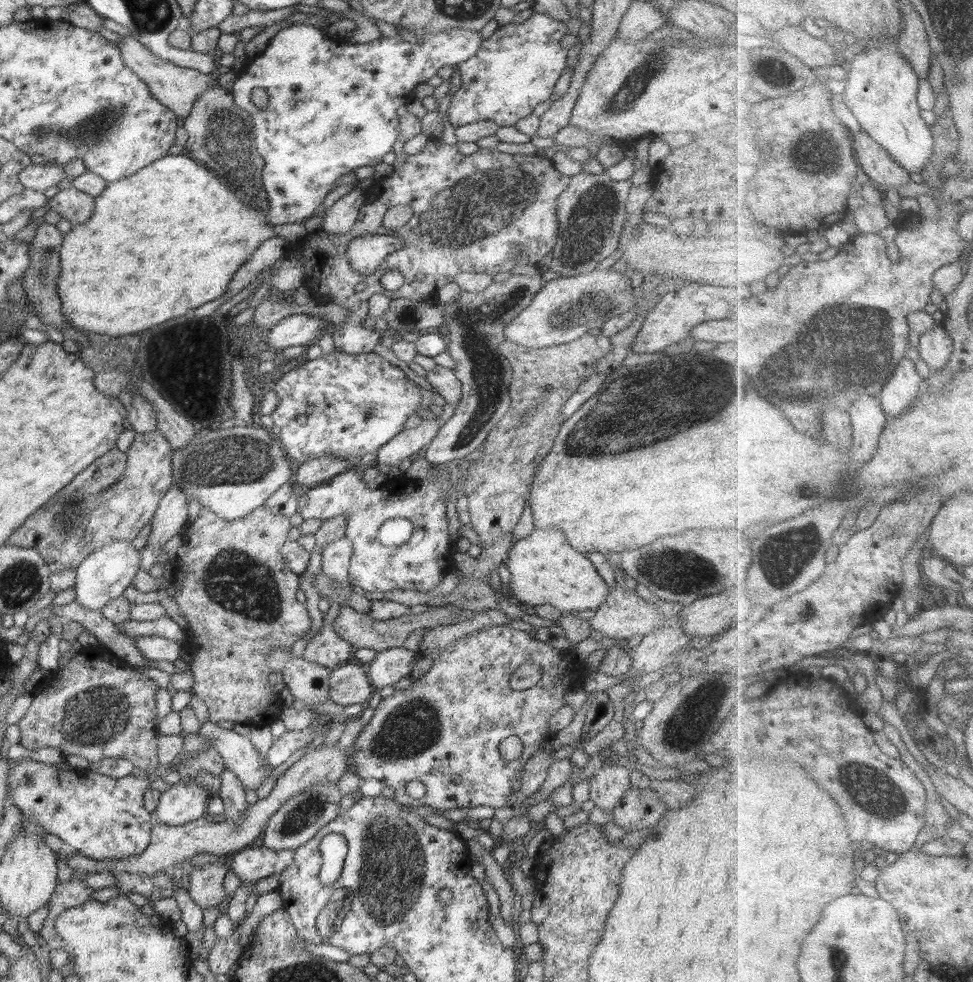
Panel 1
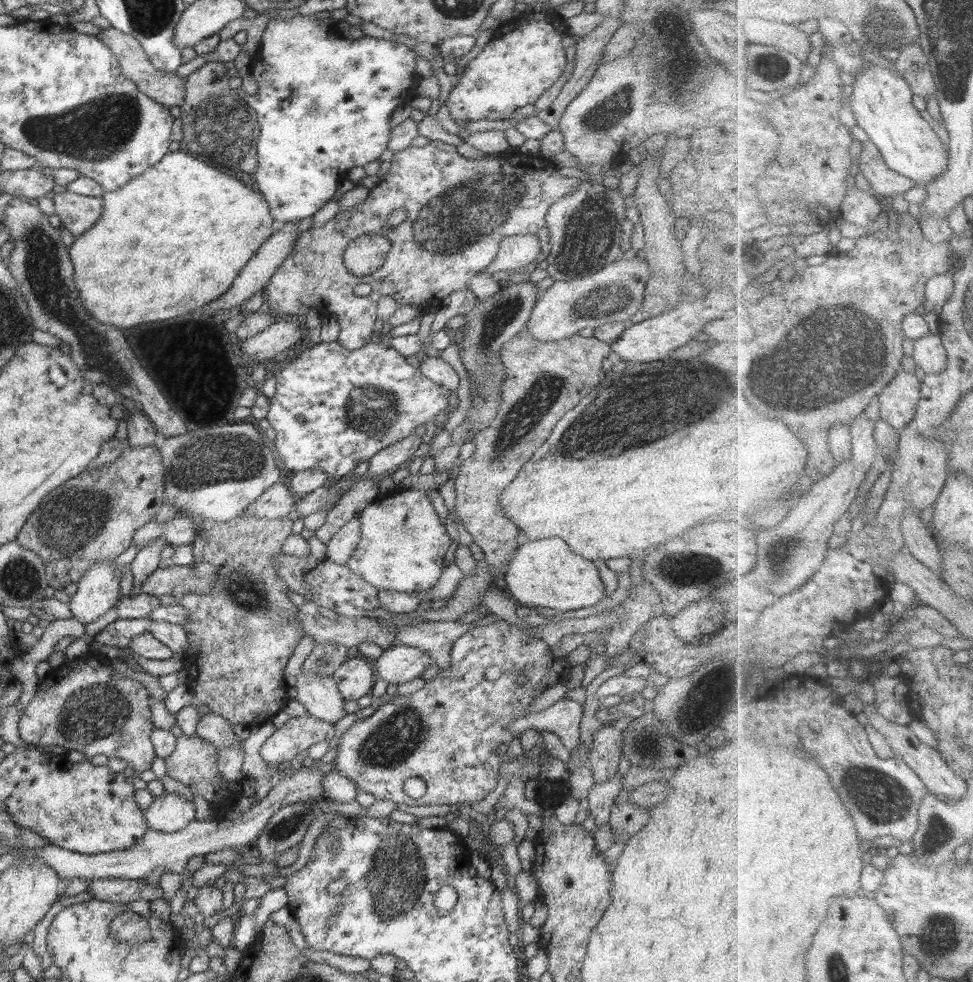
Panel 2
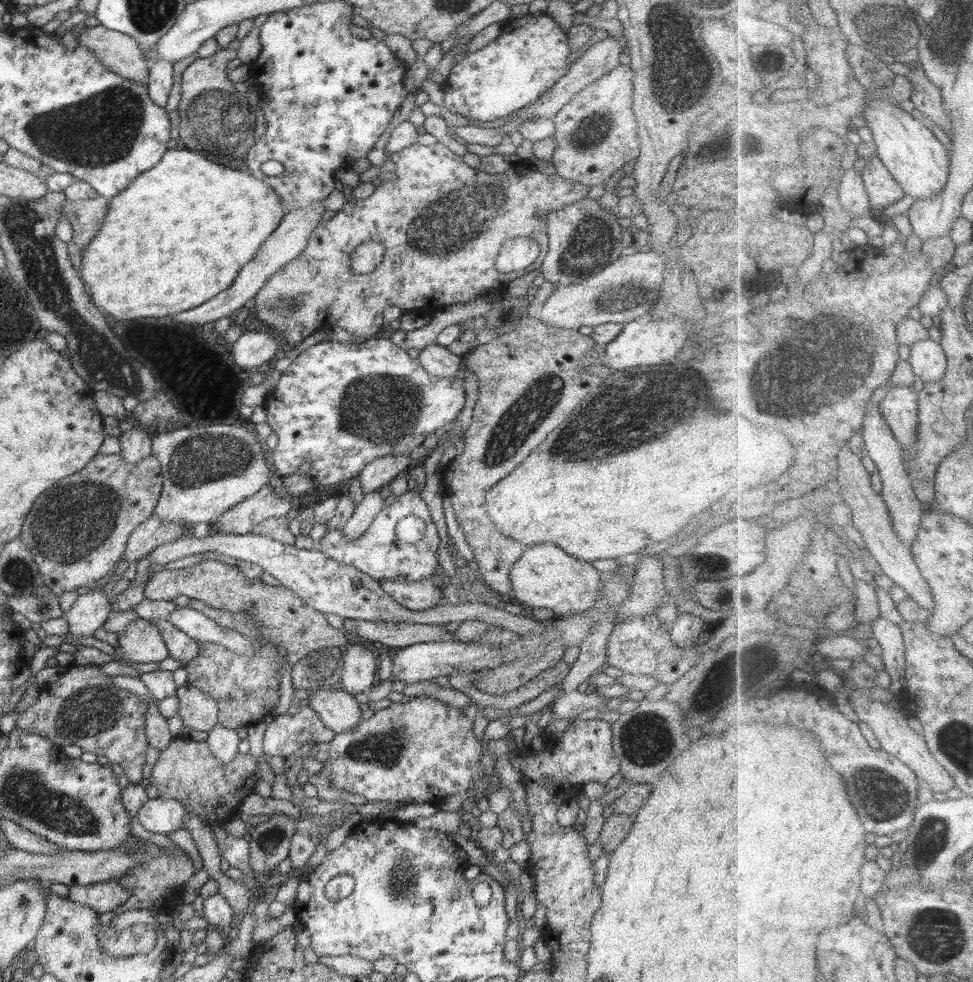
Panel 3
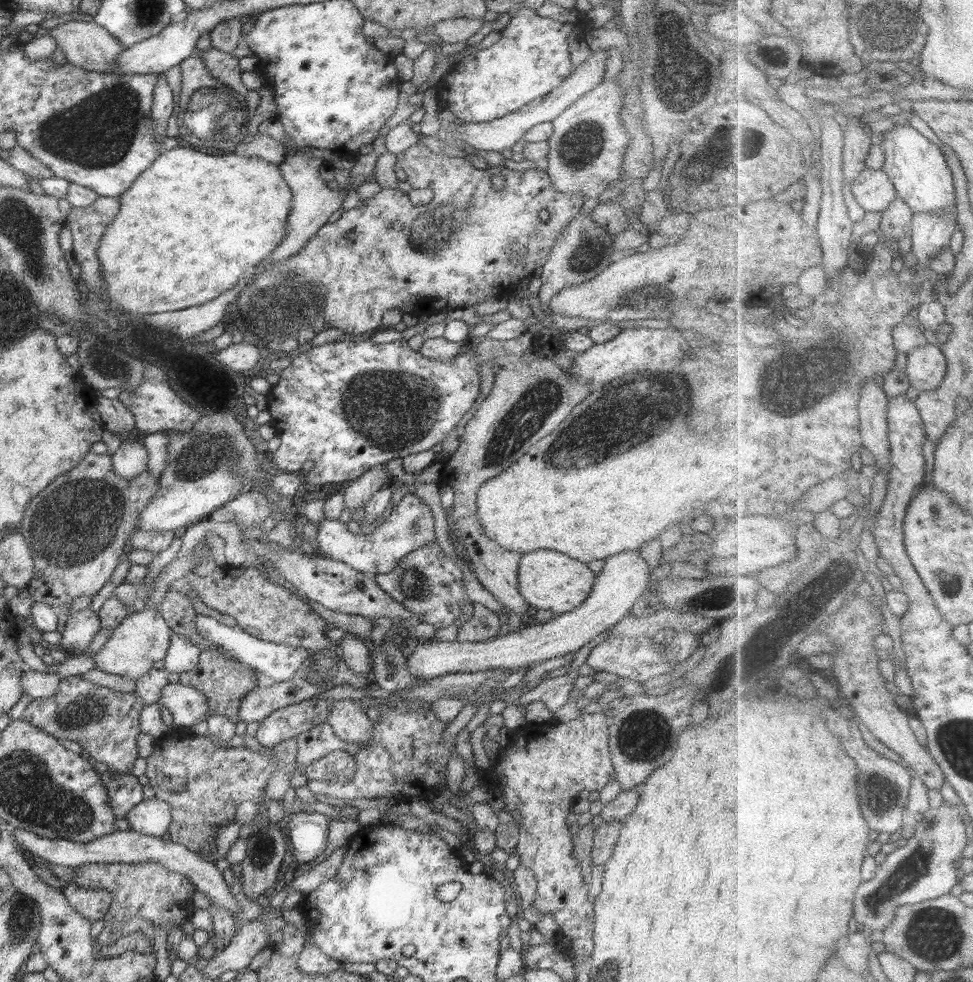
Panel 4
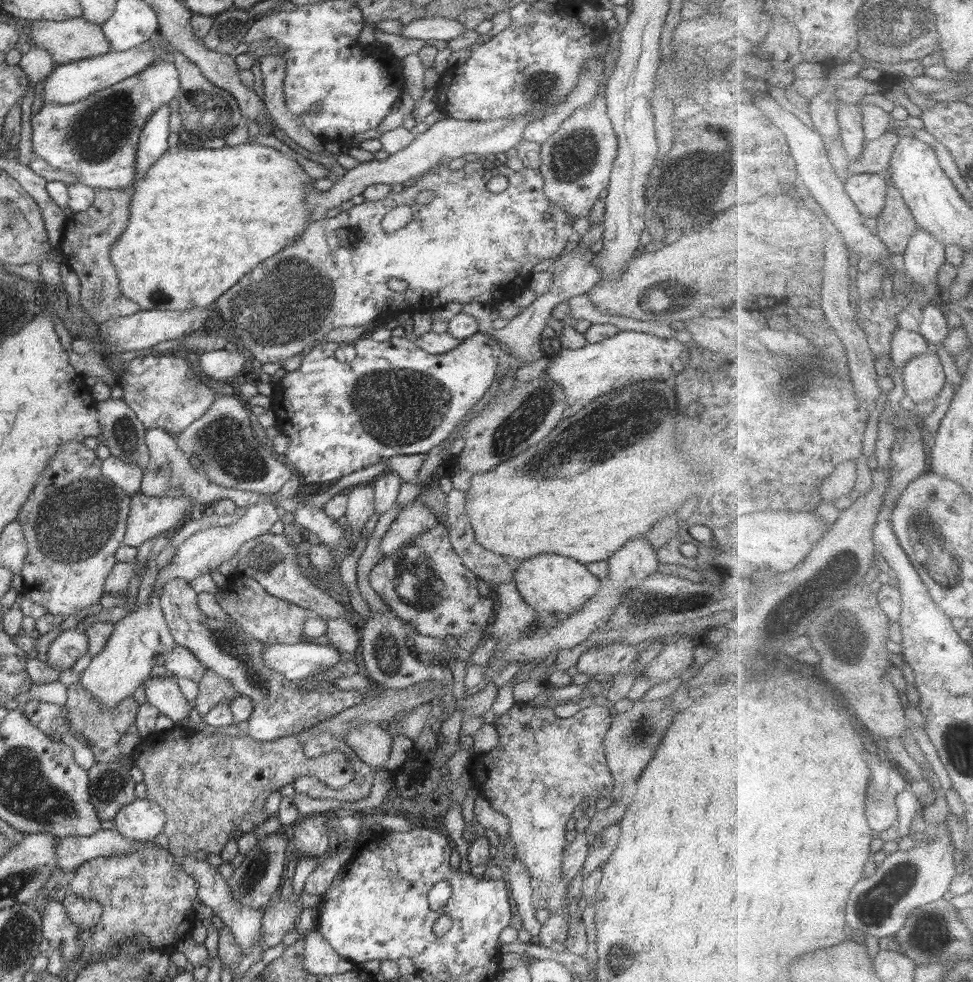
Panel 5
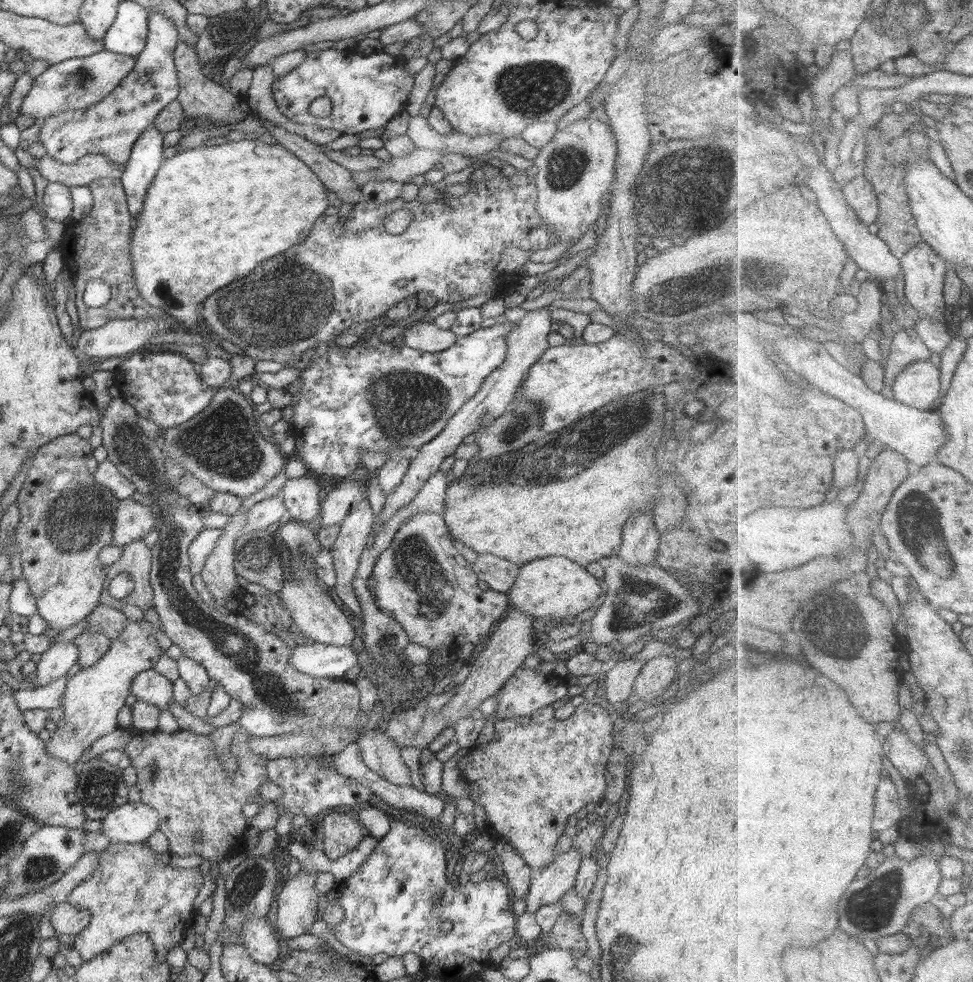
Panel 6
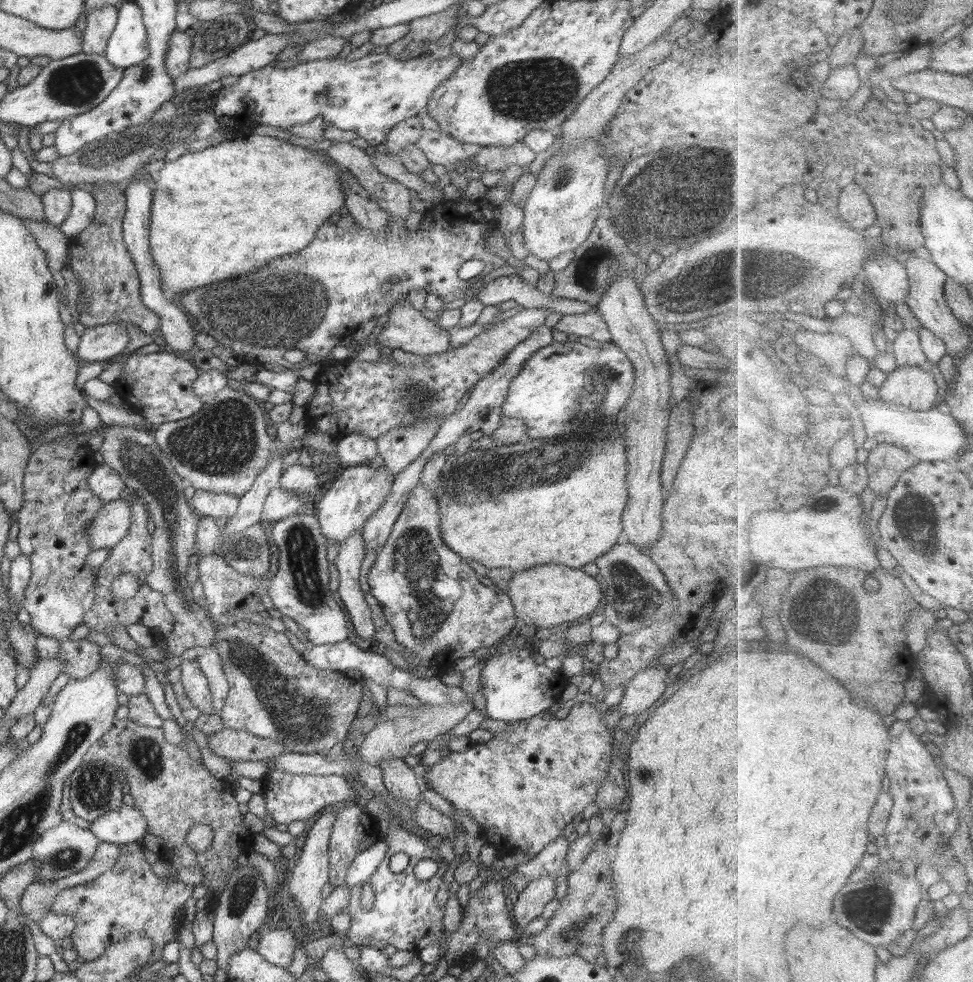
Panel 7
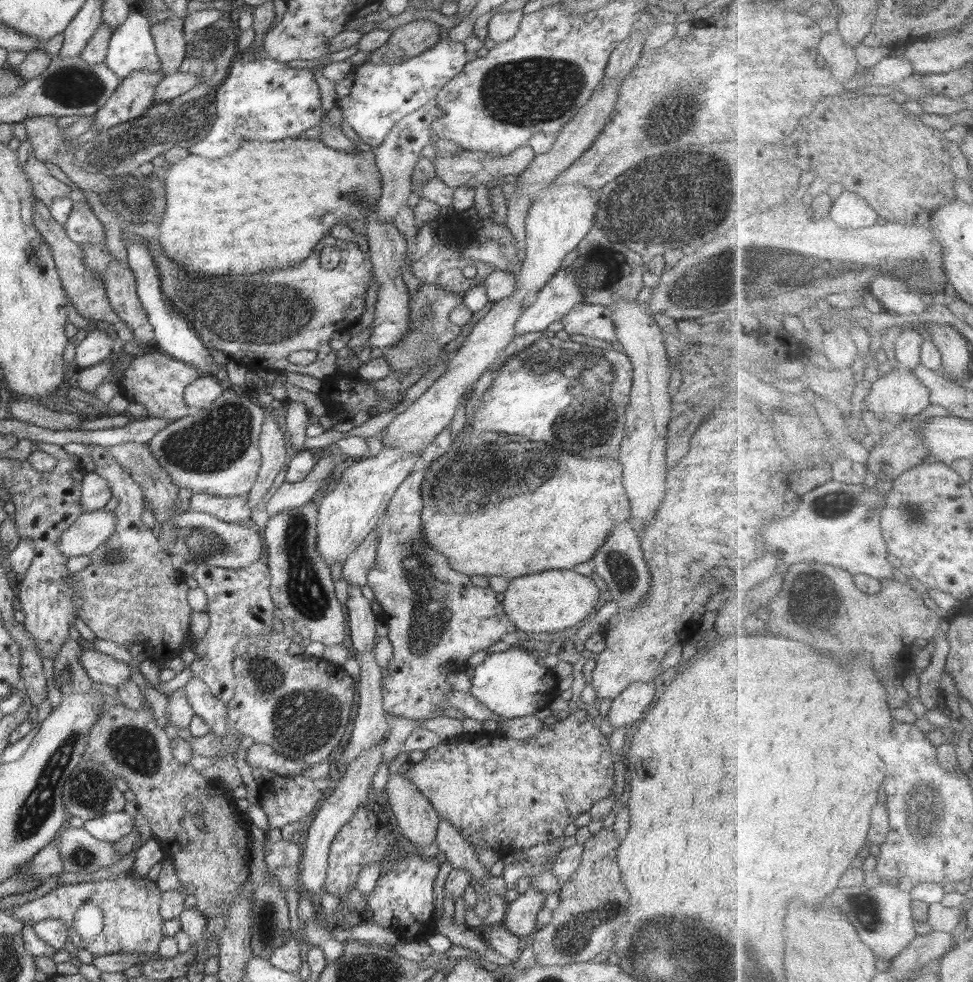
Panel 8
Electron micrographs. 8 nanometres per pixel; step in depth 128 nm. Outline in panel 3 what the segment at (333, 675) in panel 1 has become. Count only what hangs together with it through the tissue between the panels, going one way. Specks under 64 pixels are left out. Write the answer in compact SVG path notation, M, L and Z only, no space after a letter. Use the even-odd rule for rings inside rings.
M352 640L352 646L343 653L344 670L340 682L344 691L351 695L368 693L378 683L379 659L377 648L359 640Z

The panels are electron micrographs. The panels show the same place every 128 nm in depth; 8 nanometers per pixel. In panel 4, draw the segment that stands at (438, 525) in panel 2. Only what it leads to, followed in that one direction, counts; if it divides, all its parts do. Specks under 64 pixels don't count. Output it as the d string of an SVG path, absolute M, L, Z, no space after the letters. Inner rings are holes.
M406 493L398 505L393 507L388 518L370 534L363 532L355 534L348 529L347 524L339 520L330 520L327 517L320 520L315 525L318 529L315 541L316 548L324 557L343 562L356 571L366 573L369 576L389 574L402 558L436 540L434 520L432 509L422 498L414 493ZM412 522L416 522L418 528L412 530L412 525L416 525Z

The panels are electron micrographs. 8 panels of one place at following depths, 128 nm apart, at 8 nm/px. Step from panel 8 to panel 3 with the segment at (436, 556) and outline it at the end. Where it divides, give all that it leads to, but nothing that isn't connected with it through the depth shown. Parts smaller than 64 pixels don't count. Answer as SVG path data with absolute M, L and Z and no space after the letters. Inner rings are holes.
M438 566L437 574L430 579L424 580L418 583L400 583L398 581L384 580L379 584L384 589L384 592L388 592L396 602L399 602L400 606L408 608L408 610L423 611L428 607L434 607L443 599L442 588L442 571L441 566Z

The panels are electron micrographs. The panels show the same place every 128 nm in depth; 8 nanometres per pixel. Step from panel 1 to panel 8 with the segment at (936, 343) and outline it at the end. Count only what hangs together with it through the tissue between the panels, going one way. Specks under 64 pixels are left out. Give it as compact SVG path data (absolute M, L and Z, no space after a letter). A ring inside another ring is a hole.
M898 365L878 378L868 400L880 416L902 414L900 419L922 414L933 404L932 389L912 370Z

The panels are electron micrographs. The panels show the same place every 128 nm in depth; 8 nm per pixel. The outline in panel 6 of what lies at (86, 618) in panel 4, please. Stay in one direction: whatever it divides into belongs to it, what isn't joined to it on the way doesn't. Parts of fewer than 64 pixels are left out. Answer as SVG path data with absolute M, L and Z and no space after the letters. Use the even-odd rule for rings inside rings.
M72 642L53 643L46 652L41 654L41 660L36 666L29 683L31 688L38 688L52 681L57 681L77 663L78 647Z

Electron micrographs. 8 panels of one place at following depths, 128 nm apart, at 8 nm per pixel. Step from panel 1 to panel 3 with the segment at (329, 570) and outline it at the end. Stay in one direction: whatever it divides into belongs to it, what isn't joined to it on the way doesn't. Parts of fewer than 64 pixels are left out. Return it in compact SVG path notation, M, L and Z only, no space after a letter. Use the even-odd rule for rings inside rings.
M380 491L365 493L362 501L356 505L356 510L348 519L345 528L342 529L342 534L348 540L361 537L374 521L374 517L382 511L384 505L384 499L382 499Z

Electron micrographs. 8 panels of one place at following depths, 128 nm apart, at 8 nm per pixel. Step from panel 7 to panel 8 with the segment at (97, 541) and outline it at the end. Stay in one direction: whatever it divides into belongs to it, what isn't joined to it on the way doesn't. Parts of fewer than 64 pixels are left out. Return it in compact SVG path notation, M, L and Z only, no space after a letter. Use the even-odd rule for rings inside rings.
M105 509L86 511L74 524L64 530L61 540L58 540L58 549L62 554L70 557L89 555L98 546L102 546L112 534L116 532L116 515L114 511Z

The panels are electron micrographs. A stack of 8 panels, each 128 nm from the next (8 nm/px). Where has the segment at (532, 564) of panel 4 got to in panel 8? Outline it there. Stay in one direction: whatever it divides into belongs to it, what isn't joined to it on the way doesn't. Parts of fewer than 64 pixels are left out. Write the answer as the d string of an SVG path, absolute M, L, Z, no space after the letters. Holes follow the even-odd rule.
M574 569L545 570L514 578L503 592L504 611L510 621L522 632L550 632L559 635L565 628L576 626L586 616L594 613L594 606L600 600L600 589L588 577Z

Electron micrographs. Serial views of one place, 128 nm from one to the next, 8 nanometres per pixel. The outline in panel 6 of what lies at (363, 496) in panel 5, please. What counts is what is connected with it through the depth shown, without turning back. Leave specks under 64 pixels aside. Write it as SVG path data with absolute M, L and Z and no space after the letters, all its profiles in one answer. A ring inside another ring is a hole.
M368 498L362 499L358 505L354 505L354 507L350 509L350 513L348 513L348 516L342 521L337 539L330 550L333 556L333 565L337 577L336 585L333 586L334 590L336 590L338 596L344 601L344 604L352 610L353 614L356 614L356 616L360 616L361 618L361 604L358 598L356 598L356 593L354 592L352 584L355 580L358 563L360 563L360 555L362 555L362 551L368 547L369 534L373 530L376 516L377 515L374 514L368 503Z

